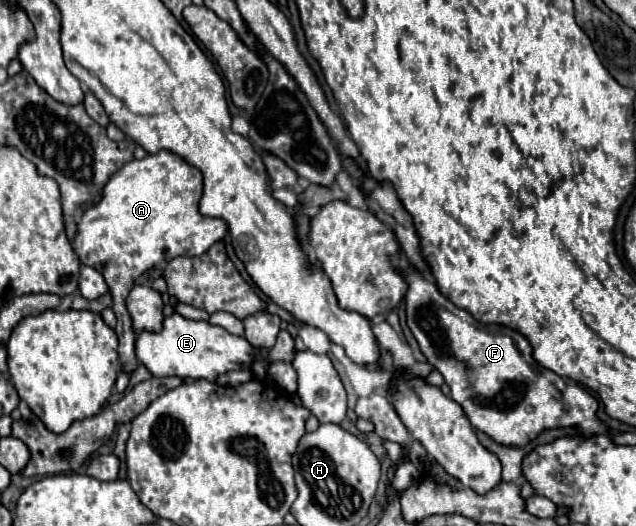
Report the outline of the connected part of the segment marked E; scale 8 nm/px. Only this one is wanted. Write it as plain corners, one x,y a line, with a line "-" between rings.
178,312
164,318
160,332
142,330
136,336
136,356
152,376
178,376
194,380
204,378
214,382
220,374
248,368
252,364
254,352
258,350
252,348
246,338
238,338
206,320
184,318

